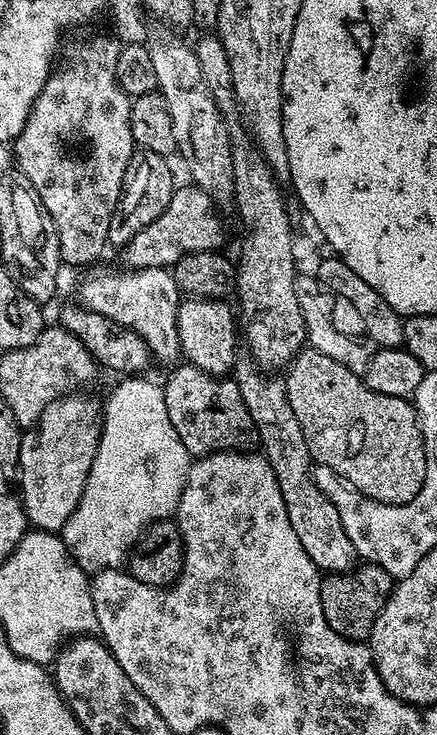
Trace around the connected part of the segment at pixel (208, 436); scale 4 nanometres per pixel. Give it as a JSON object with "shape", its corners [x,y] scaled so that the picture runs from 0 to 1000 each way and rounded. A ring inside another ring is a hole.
{"shape":[[[428,493],[414,494],[403,499],[412,498],[414,501],[403,501],[387,509],[384,518],[373,518],[371,527],[375,531],[375,540],[380,541],[380,563],[389,563],[389,574],[396,577],[398,585],[407,585],[407,596],[416,596],[416,607],[426,607],[430,616],[444,623],[455,623],[462,620],[476,620],[485,615],[563,615],[584,611],[590,604],[584,577],[579,570],[572,569],[572,562],[563,555],[563,548],[554,544],[554,535],[540,524],[538,517],[508,512],[483,512],[462,503],[453,503],[446,498]]]}

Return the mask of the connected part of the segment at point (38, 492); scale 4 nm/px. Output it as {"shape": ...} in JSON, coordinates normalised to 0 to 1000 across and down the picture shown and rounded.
{"shape":[[[167,536],[128,541],[96,558],[96,569],[78,574],[46,596],[46,634],[41,638],[41,668],[46,684],[55,687],[55,698],[64,701],[66,714],[96,724],[135,725],[146,712],[169,699],[178,683],[188,678],[188,667],[197,667],[197,650],[206,645],[206,634],[215,634],[215,618],[224,612],[224,596],[233,576],[233,561],[227,554],[183,555],[181,537]]]}

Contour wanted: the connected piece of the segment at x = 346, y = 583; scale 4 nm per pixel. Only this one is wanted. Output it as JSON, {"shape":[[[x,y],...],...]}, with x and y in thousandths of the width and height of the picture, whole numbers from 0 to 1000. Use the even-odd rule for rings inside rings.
{"shape":[[[835,766],[801,778],[744,782],[732,797],[741,845],[755,857],[764,857],[783,868],[817,873],[840,872],[899,799],[902,785],[883,781],[883,776],[874,776],[860,767]]]}

